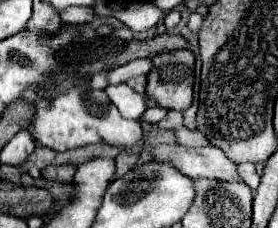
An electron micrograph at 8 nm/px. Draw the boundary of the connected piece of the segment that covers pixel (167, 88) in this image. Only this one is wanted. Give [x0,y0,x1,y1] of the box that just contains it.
[147,50,195,110]

